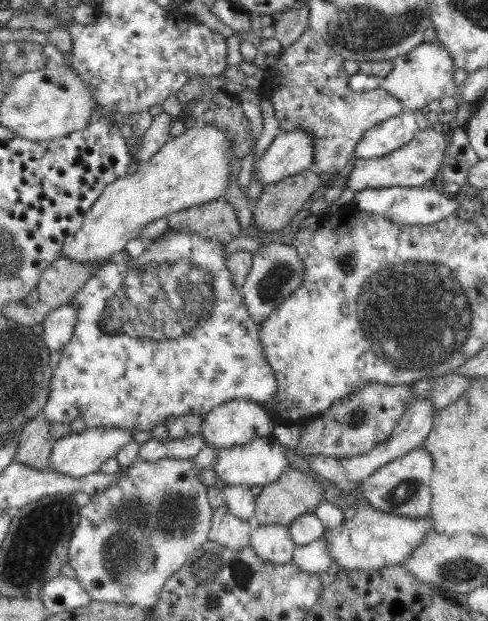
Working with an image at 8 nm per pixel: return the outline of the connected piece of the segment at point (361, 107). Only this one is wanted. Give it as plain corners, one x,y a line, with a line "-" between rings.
309,27
293,46
287,46
279,61
265,69
265,78
258,89
260,99
270,99
280,131
304,129
312,135
313,172
338,174
354,156
357,143
373,125
399,115
404,105
379,87
358,92
349,88
349,73
338,55
321,35

